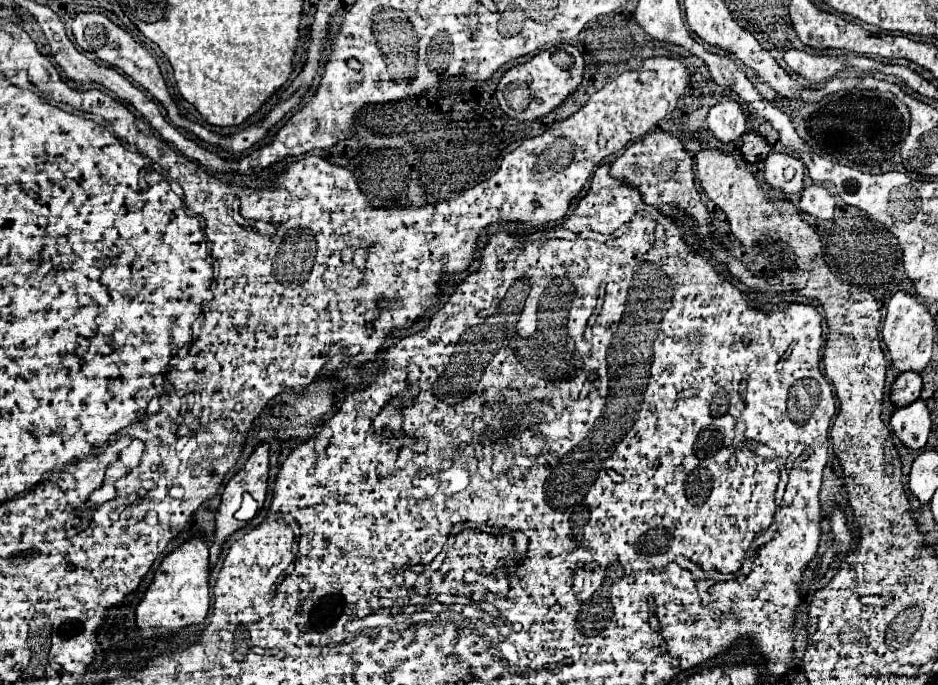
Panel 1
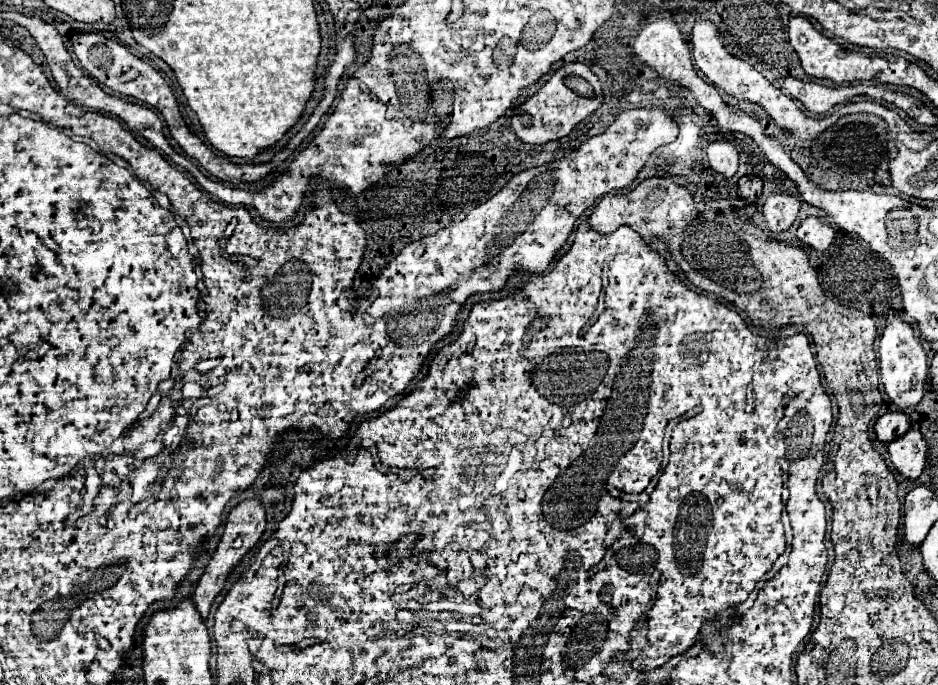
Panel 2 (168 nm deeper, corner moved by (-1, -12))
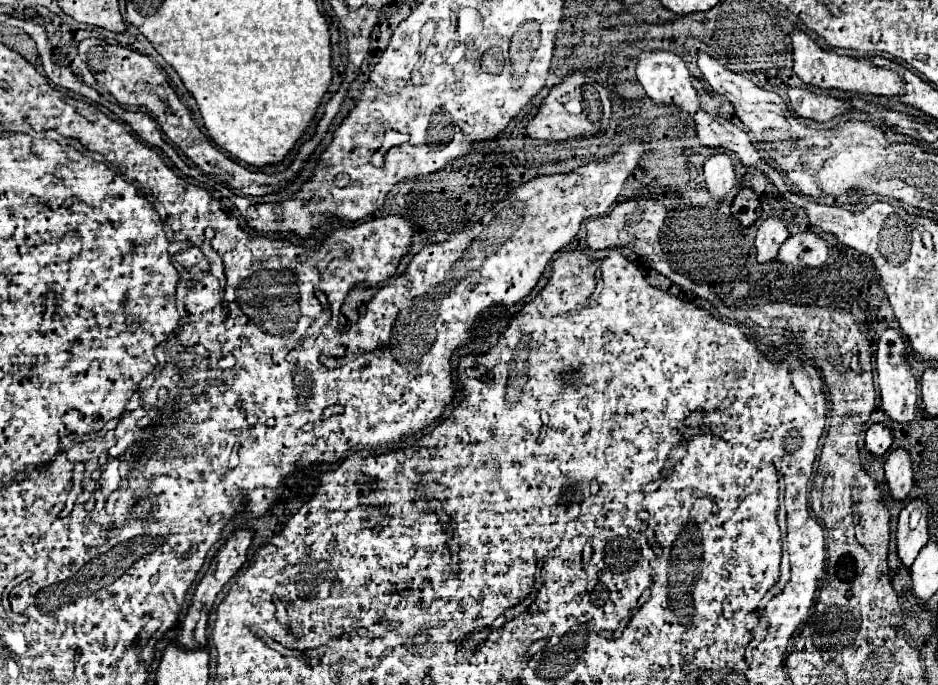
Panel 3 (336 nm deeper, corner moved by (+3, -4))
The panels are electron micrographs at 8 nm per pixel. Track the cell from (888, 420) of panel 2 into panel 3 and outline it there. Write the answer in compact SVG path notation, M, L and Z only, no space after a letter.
M872 424L866 432L866 452L870 452L874 458L880 458L886 454L886 450L892 444L892 430L882 424Z

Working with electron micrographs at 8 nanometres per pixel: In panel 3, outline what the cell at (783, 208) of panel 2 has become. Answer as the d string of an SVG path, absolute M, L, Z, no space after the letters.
M776 216L766 218L756 234L756 260L760 264L774 262L786 238L788 238L788 230L786 230L784 220Z

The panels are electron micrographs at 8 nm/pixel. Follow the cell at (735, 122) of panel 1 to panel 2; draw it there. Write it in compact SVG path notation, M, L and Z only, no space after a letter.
M714 140L708 144L708 160L714 172L732 178L738 170L738 144L734 140Z

